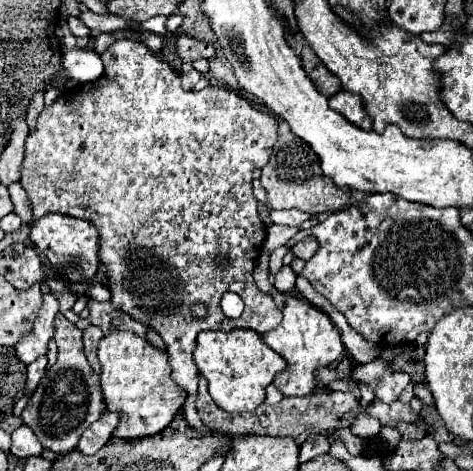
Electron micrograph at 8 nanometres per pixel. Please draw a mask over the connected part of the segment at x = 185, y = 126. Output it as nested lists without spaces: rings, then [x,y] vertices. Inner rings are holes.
[[[116,40],[102,56],[104,62],[104,76],[100,76],[100,82],[96,82],[96,86],[76,86],[72,90],[66,90],[60,94],[60,98],[42,110],[36,130],[26,138],[26,154],[24,154],[24,162],[22,162],[22,178],[20,184],[24,186],[24,190],[30,196],[32,202],[32,210],[34,210],[34,218],[42,218],[48,212],[50,214],[66,214],[66,216],[74,216],[74,218],[82,218],[82,220],[90,220],[94,222],[94,226],[100,232],[100,262],[106,264],[108,268],[108,278],[110,278],[110,292],[112,292],[112,304],[130,314],[134,320],[152,326],[164,340],[166,344],[166,352],[170,356],[170,364],[172,364],[172,378],[184,388],[188,390],[188,398],[184,404],[184,418],[188,420],[188,424],[200,432],[206,434],[210,428],[204,426],[198,418],[196,412],[196,390],[198,390],[198,368],[192,360],[192,352],[194,352],[194,344],[196,344],[196,336],[202,330],[234,330],[234,328],[248,328],[248,330],[256,330],[256,332],[268,332],[274,330],[280,322],[282,322],[282,314],[276,308],[274,300],[270,294],[264,294],[254,278],[252,278],[252,270],[254,264],[262,252],[262,242],[266,238],[266,226],[258,214],[258,202],[252,194],[252,172],[256,168],[264,168],[270,154],[272,154],[272,146],[278,138],[278,122],[272,114],[268,112],[260,112],[256,108],[252,108],[246,98],[242,98],[240,94],[236,94],[234,90],[228,88],[218,88],[218,86],[206,86],[200,92],[186,92],[180,86],[180,74],[174,72],[174,68],[162,60],[160,54],[152,52],[144,42],[138,40]],[[216,256],[228,256],[230,264],[226,268],[218,268],[214,266],[214,258]],[[224,292],[236,292],[242,300],[244,300],[244,314],[236,320],[226,318],[222,314],[220,308],[220,300],[224,296]],[[196,302],[204,302],[208,306],[208,316],[204,318],[194,318],[192,316],[192,304]]]

